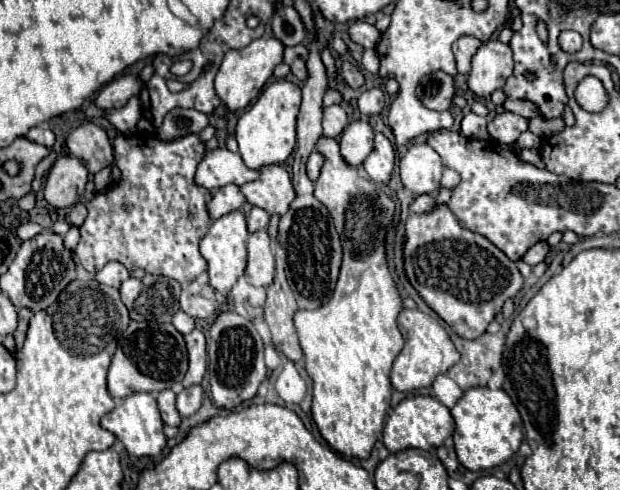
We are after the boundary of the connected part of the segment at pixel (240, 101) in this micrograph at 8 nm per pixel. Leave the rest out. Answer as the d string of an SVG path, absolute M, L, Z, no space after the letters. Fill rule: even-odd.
M260 37L244 49L228 51L216 75L216 95L222 101L222 105L228 111L244 109L260 93L264 83L270 79L274 67L282 63L282 53L284 53L284 45L274 37Z

